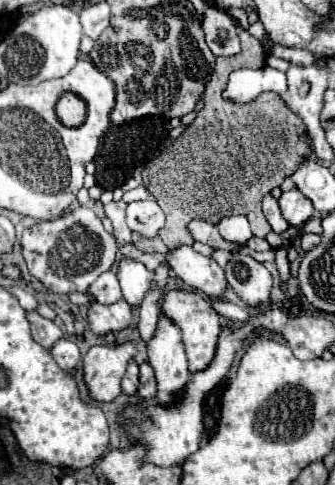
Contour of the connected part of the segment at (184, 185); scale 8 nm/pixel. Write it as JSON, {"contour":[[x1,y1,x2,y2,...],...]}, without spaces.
{"contour":[[247,30,239,32,241,52,229,58,217,58,215,70,205,88,205,108,197,114,191,126,167,148,153,158,145,170,143,180,167,216,165,228,159,232,169,248,193,244,187,232,189,220,207,220,217,224,229,214,245,214,251,222,253,234,265,238,271,232,263,212,261,200,267,192,281,186,293,174,297,164,311,154,301,138,305,126,297,114,289,110,283,98,275,92,263,92,251,104,231,104,221,98,221,90,229,74,237,68,263,68,265,54]]}

